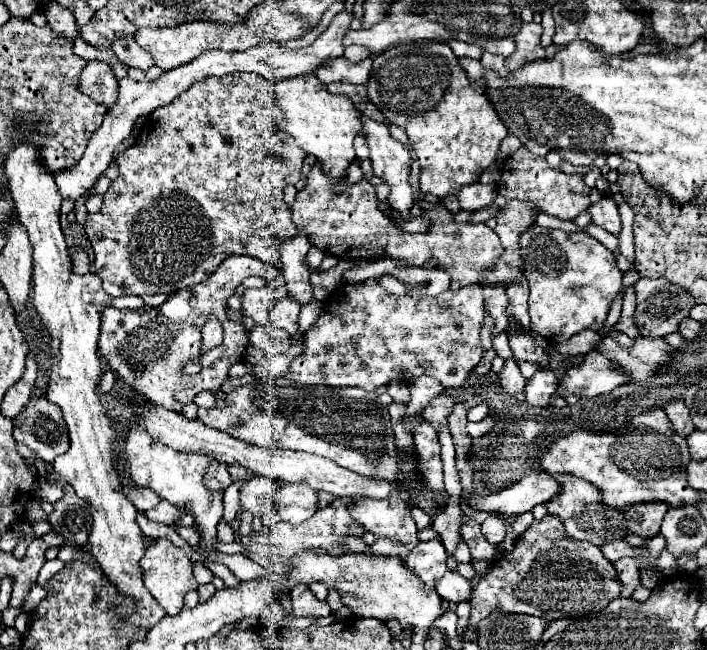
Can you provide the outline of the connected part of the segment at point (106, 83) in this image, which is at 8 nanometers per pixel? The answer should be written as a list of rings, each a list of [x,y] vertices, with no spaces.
[[[88,61],[84,71],[80,73],[78,89],[92,97],[96,103],[104,105],[108,111],[118,99],[118,81],[106,63]]]

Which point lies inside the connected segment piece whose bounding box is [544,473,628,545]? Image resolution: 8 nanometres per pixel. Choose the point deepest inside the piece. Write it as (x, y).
(578, 503)

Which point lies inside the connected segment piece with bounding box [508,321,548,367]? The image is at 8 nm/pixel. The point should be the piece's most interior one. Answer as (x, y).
(523, 346)

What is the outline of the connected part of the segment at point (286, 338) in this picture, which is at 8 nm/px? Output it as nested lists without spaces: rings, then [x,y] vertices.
[[[254,327],[248,333],[249,342],[260,349],[264,349],[268,355],[284,355],[292,347],[292,335],[288,331],[276,329],[276,327]]]

